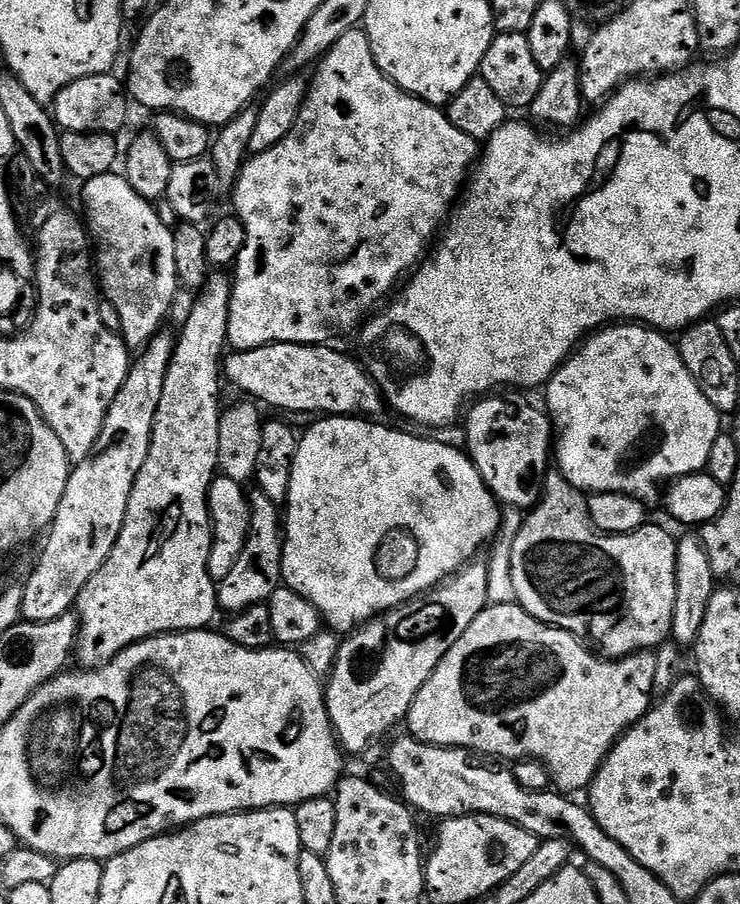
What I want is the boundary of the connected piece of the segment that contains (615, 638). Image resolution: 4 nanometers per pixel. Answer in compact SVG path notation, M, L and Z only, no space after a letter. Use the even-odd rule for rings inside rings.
M549 471L544 494L524 517L522 530L514 538L514 590L520 607L553 628L566 630L601 658L621 660L636 652L655 650L672 635L676 593L676 546L678 540L655 522L625 536L595 531L588 517L585 493L575 488L559 471Z

